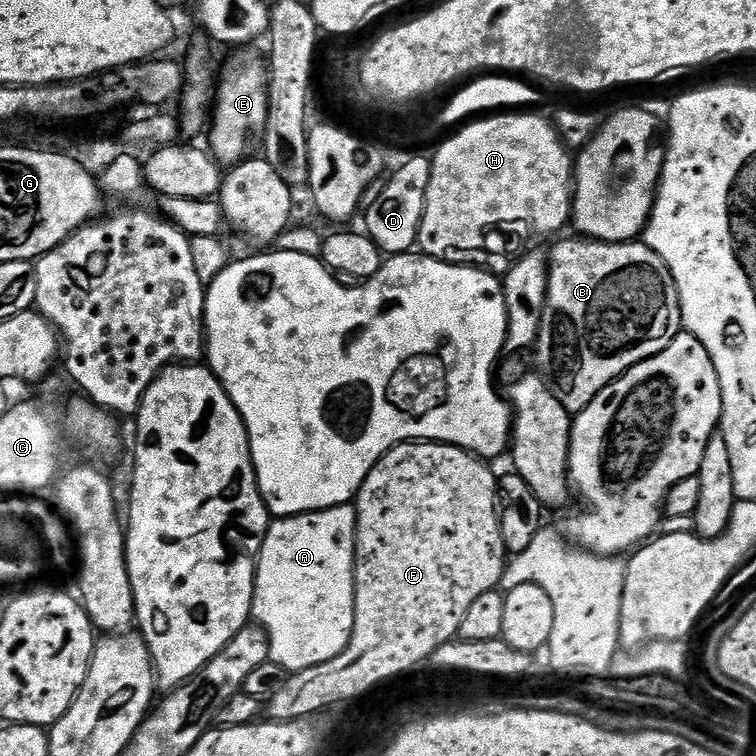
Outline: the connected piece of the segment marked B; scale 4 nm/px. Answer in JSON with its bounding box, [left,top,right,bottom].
[534,238,682,414]

